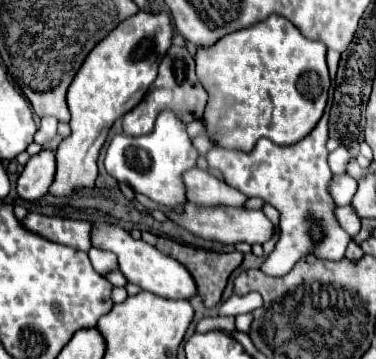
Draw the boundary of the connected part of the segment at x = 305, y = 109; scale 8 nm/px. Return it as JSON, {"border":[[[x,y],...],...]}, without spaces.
{"border":[[[280,16],[220,38],[212,48],[196,50],[196,76],[210,94],[202,124],[204,134],[228,150],[250,152],[260,138],[292,146],[312,132],[324,114],[330,76],[326,46],[308,40]]]}

